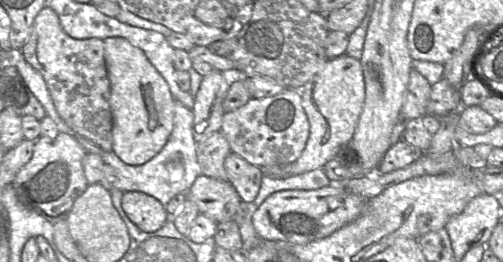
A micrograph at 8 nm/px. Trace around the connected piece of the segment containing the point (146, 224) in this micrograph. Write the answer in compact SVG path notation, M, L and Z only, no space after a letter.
M125 192L121 206L127 217L143 232L155 232L170 219L166 207L156 198L143 192Z

